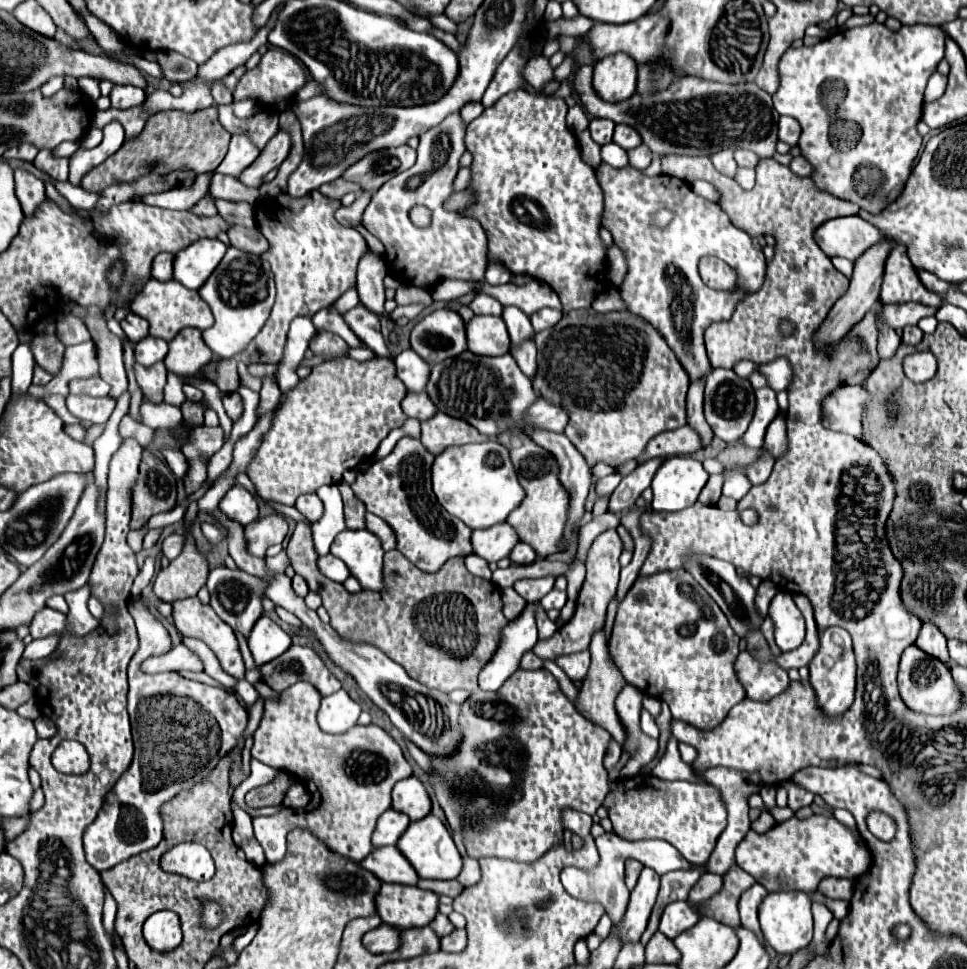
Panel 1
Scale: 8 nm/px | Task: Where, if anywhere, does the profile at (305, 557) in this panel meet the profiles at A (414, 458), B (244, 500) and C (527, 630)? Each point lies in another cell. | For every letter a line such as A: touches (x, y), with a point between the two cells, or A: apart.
A: touches (422, 569)
B: apart
C: touches (492, 656)

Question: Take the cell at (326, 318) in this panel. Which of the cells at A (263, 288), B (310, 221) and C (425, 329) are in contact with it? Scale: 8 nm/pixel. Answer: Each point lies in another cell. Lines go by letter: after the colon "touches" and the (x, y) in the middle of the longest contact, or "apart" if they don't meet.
A: apart
B: touches (322, 308)
C: apart

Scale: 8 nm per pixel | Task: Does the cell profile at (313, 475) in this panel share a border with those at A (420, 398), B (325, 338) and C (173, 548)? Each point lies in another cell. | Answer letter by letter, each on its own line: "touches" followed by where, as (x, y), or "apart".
A: touches (402, 407)
B: touches (337, 357)
C: apart

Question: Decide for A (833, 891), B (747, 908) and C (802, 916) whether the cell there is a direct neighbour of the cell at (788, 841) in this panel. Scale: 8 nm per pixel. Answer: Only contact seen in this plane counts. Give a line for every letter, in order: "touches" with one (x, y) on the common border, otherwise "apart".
A: touches (834, 876)
B: touches (762, 886)
C: touches (791, 890)

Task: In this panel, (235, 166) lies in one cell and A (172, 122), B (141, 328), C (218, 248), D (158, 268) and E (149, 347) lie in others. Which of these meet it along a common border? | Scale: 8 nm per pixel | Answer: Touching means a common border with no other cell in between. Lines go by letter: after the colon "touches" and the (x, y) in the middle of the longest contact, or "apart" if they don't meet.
A: touches (225, 153)
B: apart
C: apart
D: apart
E: apart

